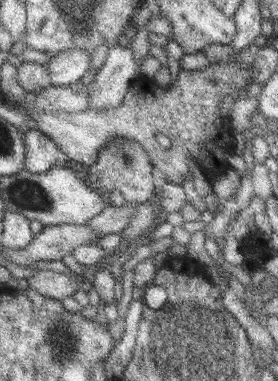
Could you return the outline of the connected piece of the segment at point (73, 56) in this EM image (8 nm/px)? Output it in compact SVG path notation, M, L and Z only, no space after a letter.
M76 48L54 56L46 66L52 75L52 86L65 87L77 83L82 76L85 76L84 74L90 70L90 64L92 54L87 50Z

